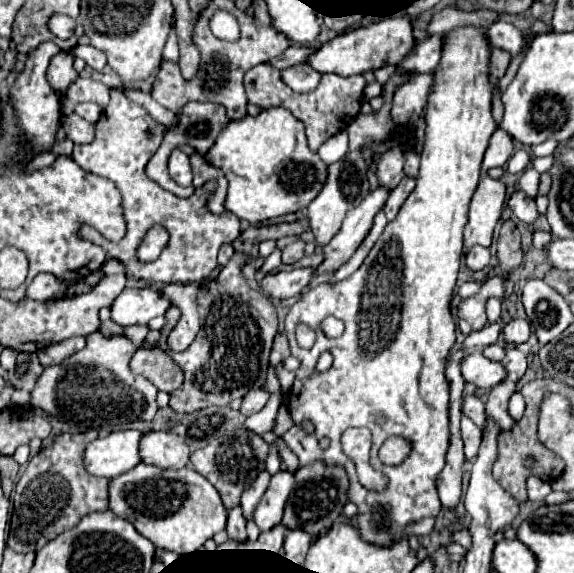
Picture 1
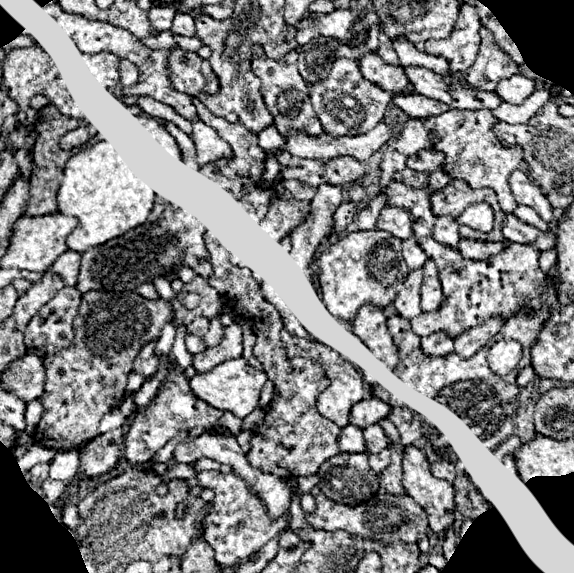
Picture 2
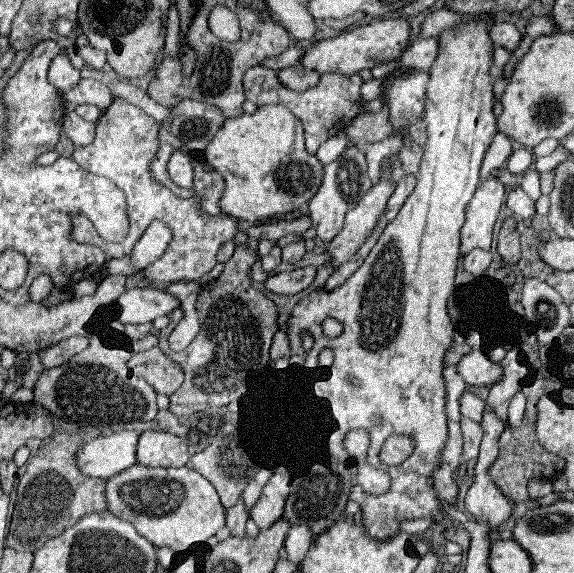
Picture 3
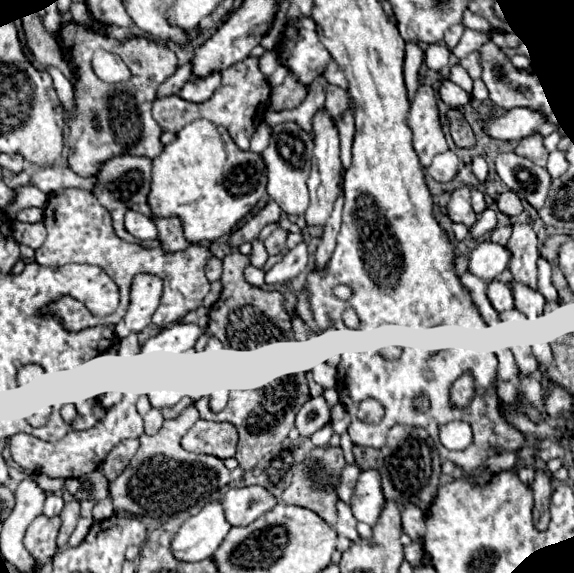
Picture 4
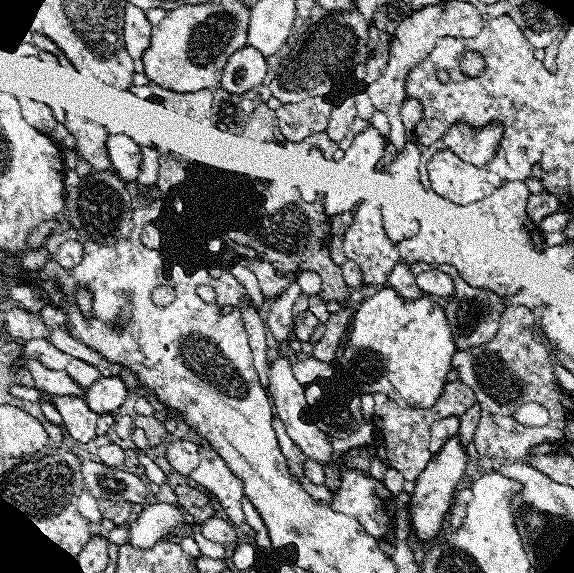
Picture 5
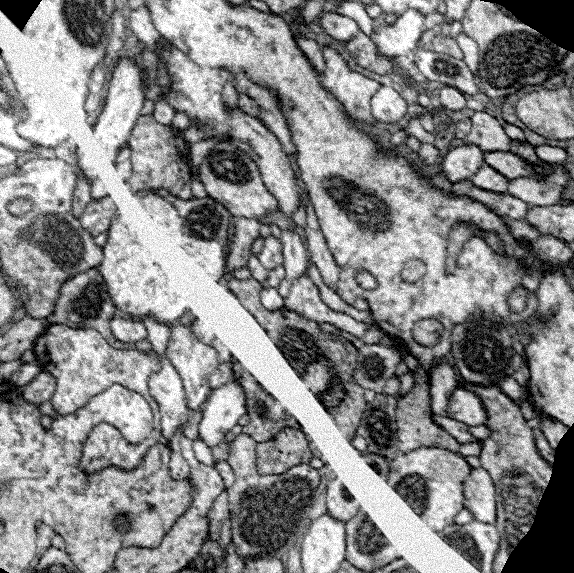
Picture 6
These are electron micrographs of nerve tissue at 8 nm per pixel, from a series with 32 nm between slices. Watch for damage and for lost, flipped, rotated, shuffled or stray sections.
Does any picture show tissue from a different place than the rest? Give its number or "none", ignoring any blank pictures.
2

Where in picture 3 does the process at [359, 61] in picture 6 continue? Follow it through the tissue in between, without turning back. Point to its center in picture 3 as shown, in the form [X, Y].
[509, 239]

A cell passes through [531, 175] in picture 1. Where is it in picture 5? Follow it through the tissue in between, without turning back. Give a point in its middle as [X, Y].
[211, 550]

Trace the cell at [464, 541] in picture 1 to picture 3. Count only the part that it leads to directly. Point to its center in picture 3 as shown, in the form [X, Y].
[459, 535]

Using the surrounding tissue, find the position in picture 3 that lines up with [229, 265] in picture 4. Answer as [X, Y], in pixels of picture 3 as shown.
[241, 253]

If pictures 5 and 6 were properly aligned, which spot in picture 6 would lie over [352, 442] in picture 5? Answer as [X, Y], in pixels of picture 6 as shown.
[212, 143]

